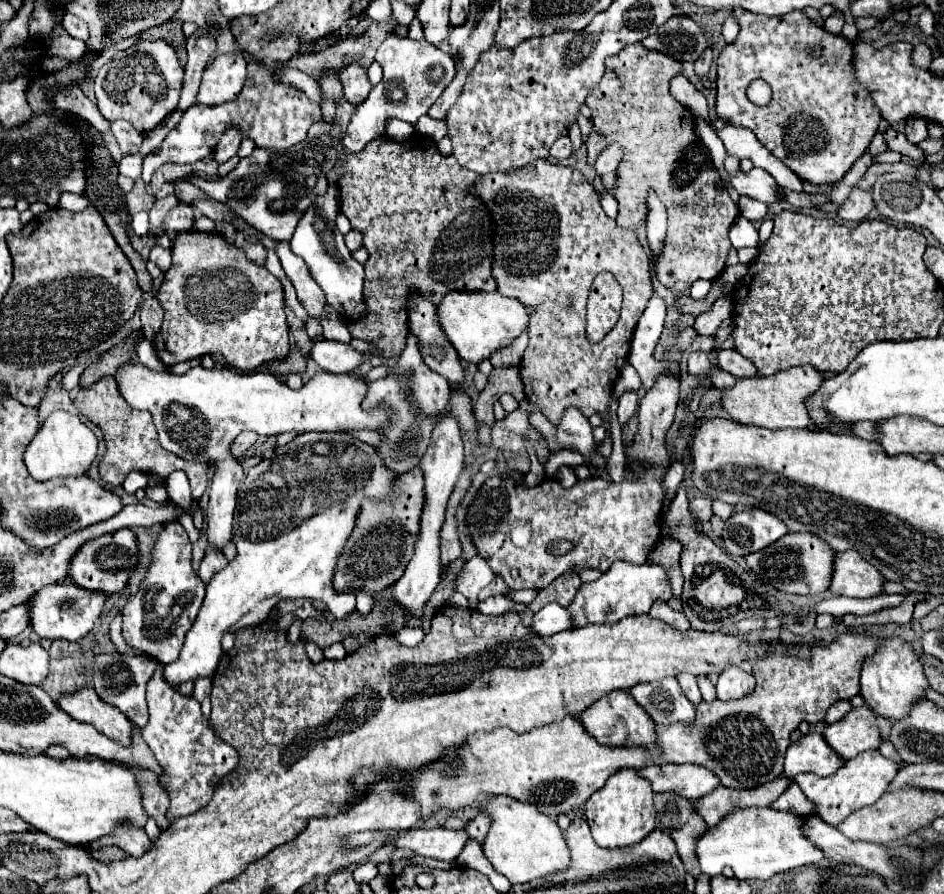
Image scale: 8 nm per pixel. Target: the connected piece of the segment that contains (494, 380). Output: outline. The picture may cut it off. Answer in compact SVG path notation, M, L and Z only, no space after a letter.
M518 368L492 370L492 374L488 378L488 386L480 392L480 398L474 406L474 410L476 410L474 414L476 414L478 422L482 422L482 434L478 434L478 438L476 438L478 444L484 444L484 446L490 444L490 434L486 434L486 426L490 426L490 422L494 422L492 406L502 394L512 394L518 402L524 400L524 388L522 388Z

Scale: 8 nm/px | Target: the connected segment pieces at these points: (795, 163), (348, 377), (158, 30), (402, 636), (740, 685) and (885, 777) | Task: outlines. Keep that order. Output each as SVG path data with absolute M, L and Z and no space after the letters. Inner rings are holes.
M734 8L734 16L740 22L740 34L718 56L716 116L732 126L752 130L758 142L778 160L782 160L798 178L814 186L838 182L868 150L882 120L878 106L870 102L870 94L866 94L866 90L854 82L854 66L850 66L850 62L854 62L852 42L840 34L832 34L820 28L804 12L798 10L784 14L782 18L766 18L760 14L750 14L744 8ZM812 46L824 48L822 58L810 56ZM756 78L762 78L772 86L772 102L764 108L754 106L746 96L748 84Z
M132 358L126 362L118 372L114 374L114 380L118 384L118 390L122 398L136 410L148 410L154 418L154 424L158 428L158 440L162 448L174 452L176 456L184 460L212 460L216 466L216 474L210 482L210 504L206 510L206 536L208 544L216 550L222 550L226 544L232 542L232 514L236 508L236 494L238 484L244 480L242 466L234 460L230 454L230 444L234 438L244 432L252 430L260 436L270 434L282 434L282 432L340 432L340 430L380 430L388 426L388 408L378 410L362 410L362 398L366 394L366 382L362 382L356 374L340 374L336 378L322 378L328 374L320 374L312 378L308 384L304 384L300 390L292 390L286 384L278 382L274 374L266 372L238 372L232 368L190 368L184 374L174 374L170 370L150 370L138 362L138 358Z
M164 22L160 26L154 26L154 28L148 28L140 34L136 34L136 40L138 42L144 42L144 40L156 40L156 38L164 38L166 42L170 42L182 62L182 66L186 64L186 48L184 48L184 34L182 34L182 22Z
M400 628L394 632L394 638L402 646L416 646L422 640L422 630L420 628Z
M730 666L728 670L724 670L720 676L718 676L718 682L716 682L716 692L718 692L718 698L720 700L734 700L734 698L744 698L748 694L754 692L754 676L740 670L740 668L734 668Z
M868 750L868 752L862 752L860 756L848 760L838 772L834 772L826 778L820 778L814 774L798 774L794 780L798 782L798 786L802 788L806 798L814 804L814 814L818 814L830 826L838 826L854 810L874 804L886 792L888 784L898 774L898 768L900 766L896 762L884 758L878 750Z

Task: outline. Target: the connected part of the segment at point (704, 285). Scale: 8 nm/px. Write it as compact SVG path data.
M698 280L698 282L694 282L694 286L690 288L690 296L692 296L694 300L702 300L702 298L708 296L710 288L712 288L712 282L708 282L708 280Z

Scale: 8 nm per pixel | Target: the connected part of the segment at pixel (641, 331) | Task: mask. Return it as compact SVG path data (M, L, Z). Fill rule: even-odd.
M652 292L646 310L642 312L638 326L634 330L632 338L632 350L628 362L636 368L636 372L642 378L642 388L650 390L656 382L656 376L663 373L680 376L679 363L674 360L658 361L654 360L654 346L660 340L662 328L664 328L664 318L666 318L666 304L664 300Z

